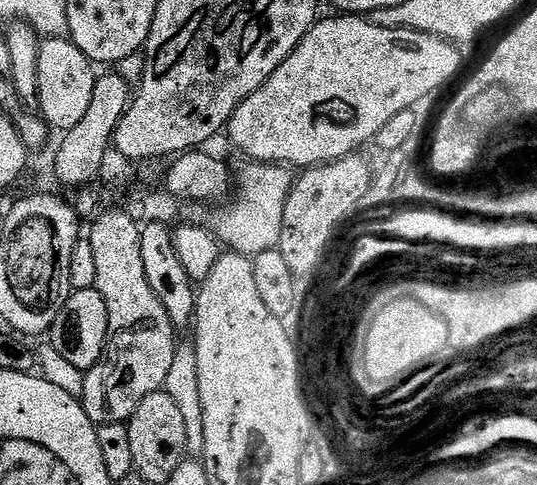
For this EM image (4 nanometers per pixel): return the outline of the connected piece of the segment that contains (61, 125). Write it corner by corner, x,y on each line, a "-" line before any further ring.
70,38
43,39
40,42
37,57
37,111
49,128
65,133
73,129
73,125
77,125
81,117
85,117
89,100
93,98
96,78
97,71
91,60
85,57
85,53
81,53
81,49
77,49
77,45

